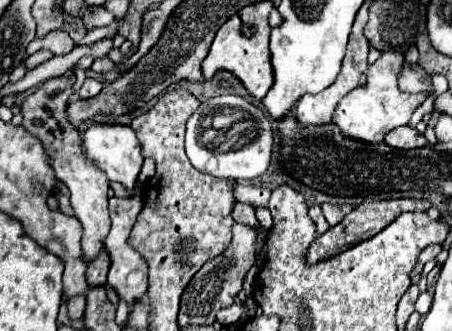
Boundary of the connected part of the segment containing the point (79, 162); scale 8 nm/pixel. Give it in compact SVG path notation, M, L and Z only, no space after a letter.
M64 76L46 80L44 84L40 84L38 90L34 94L30 94L20 106L22 114L24 114L22 126L28 132L32 132L34 136L38 136L42 140L42 144L46 144L46 150L52 156L52 164L54 164L54 172L56 172L58 180L68 186L74 216L84 226L82 252L84 252L86 262L92 262L102 252L104 240L110 232L110 216L108 216L108 188L110 186L108 186L106 174L98 172L98 168L94 168L94 164L90 164L82 156L80 132L72 124L68 124L68 120L66 120L64 110L66 110L70 96L72 96L70 88L72 88L72 84Z

